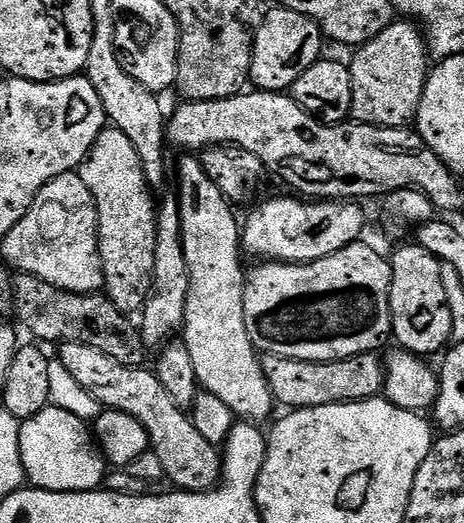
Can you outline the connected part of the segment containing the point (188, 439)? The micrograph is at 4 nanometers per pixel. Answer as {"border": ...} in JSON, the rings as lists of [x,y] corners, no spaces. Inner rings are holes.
{"border":[[[64,342],[58,345],[57,358],[97,398],[104,409],[112,412],[133,414],[145,428],[151,439],[150,451],[155,452],[163,472],[172,480],[180,492],[210,492],[220,483],[223,475],[223,457],[216,445],[210,444],[193,426],[190,415],[169,398],[161,378],[155,376],[150,367],[130,368],[121,366],[109,354],[85,346],[85,342]]]}

